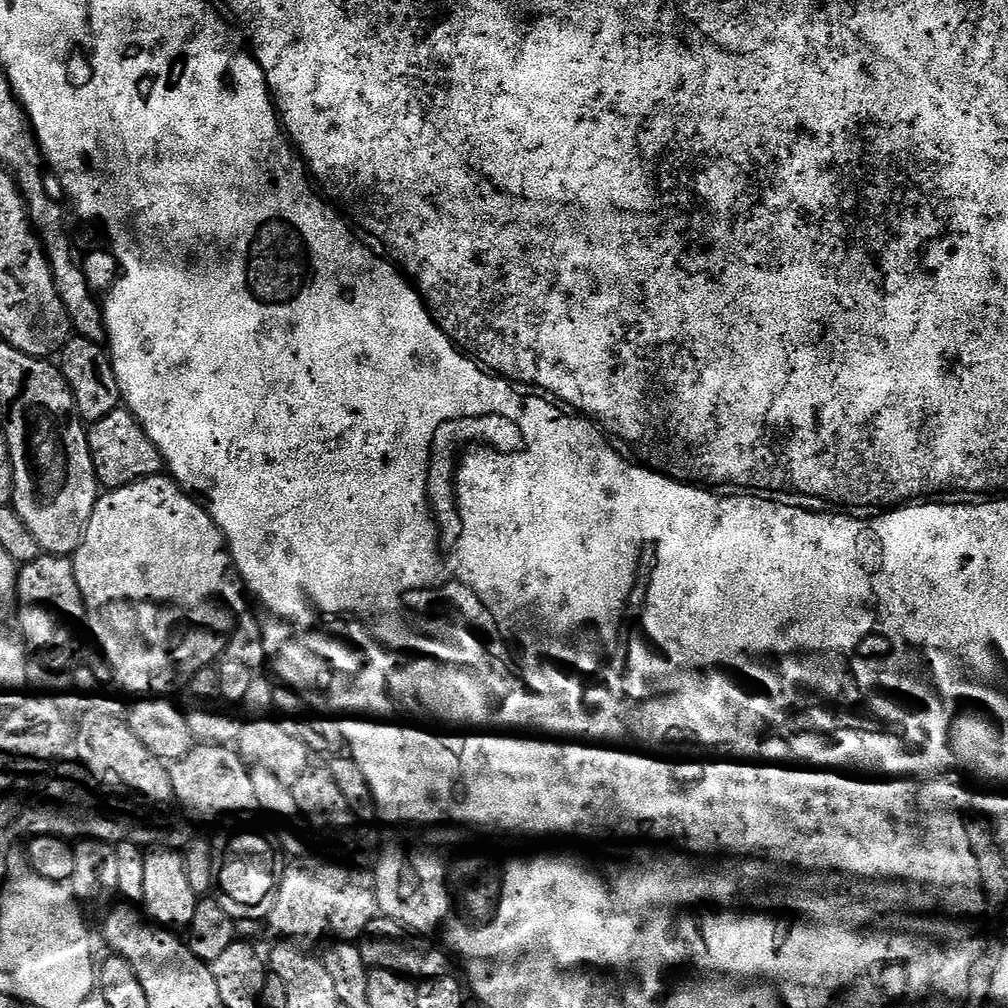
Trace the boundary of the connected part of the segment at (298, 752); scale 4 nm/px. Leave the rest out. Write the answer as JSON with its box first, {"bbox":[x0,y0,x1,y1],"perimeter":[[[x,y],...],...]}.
{"bbox":[238,674,310,786],"perimeter":[[[257,674],[246,698],[242,701],[243,707],[248,707],[249,714],[256,717],[249,724],[247,721],[241,727],[238,751],[249,765],[270,770],[270,774],[274,774],[274,778],[291,786],[298,782],[298,778],[302,778],[304,772],[309,771],[310,753],[306,746],[302,746],[302,742],[290,738],[290,734],[286,734],[286,730],[282,730],[279,719],[273,718],[271,715],[269,715],[270,717],[264,716],[267,712],[273,711],[273,691],[274,684],[271,684],[263,674]]]}

